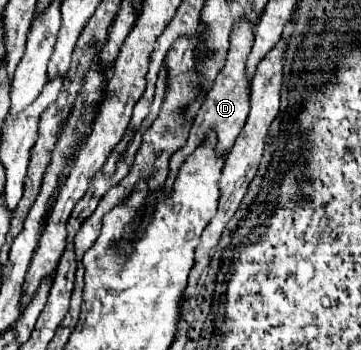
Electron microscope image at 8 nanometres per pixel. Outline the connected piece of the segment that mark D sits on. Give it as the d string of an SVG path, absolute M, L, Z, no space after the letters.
M240 18L240 22L236 22L236 26L232 26L232 38L230 38L230 50L228 50L226 64L220 70L220 74L216 76L216 80L212 84L212 90L208 90L208 94L204 96L204 102L202 102L202 106L200 106L200 110L196 114L196 120L194 120L194 126L190 130L190 138L186 142L186 146L182 150L178 150L170 158L170 176L168 176L164 188L172 190L172 182L174 182L176 174L178 174L180 164L186 160L188 154L192 154L202 144L208 130L218 132L216 150L220 150L220 154L234 146L234 140L238 138L240 130L244 128L244 122L246 122L248 110L250 110L250 78L248 78L248 74L244 74L244 70L246 70L246 58L248 58L248 54L252 50L254 34L256 34L254 26L246 18Z

